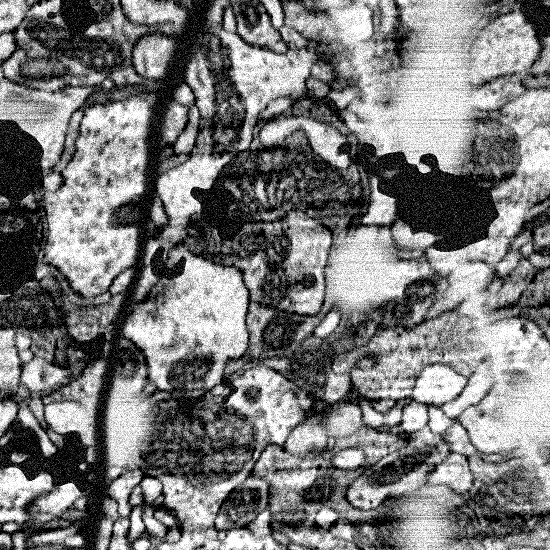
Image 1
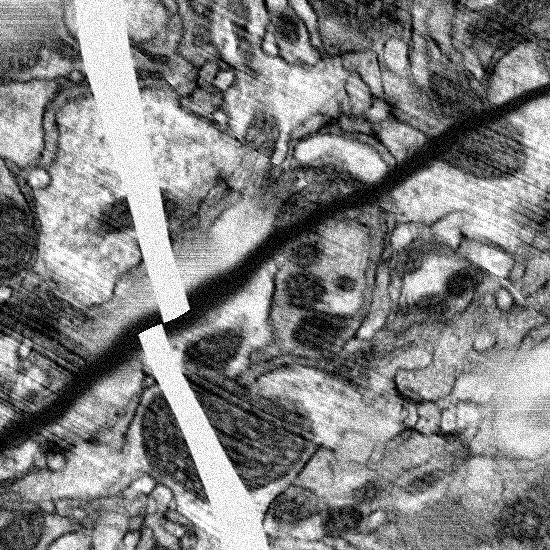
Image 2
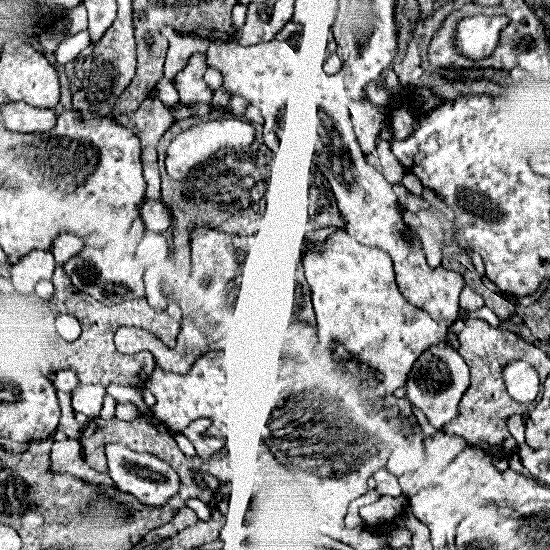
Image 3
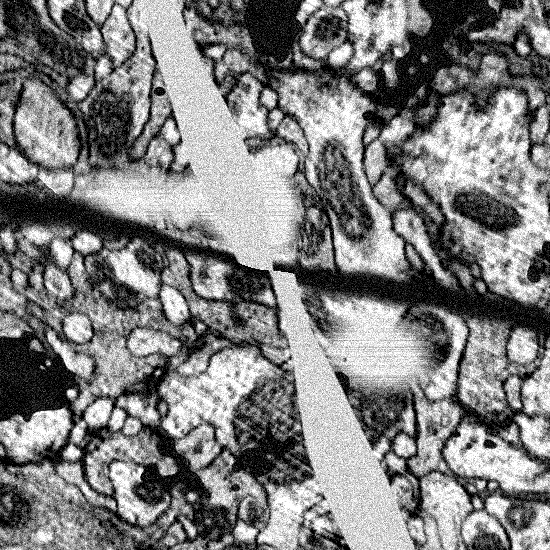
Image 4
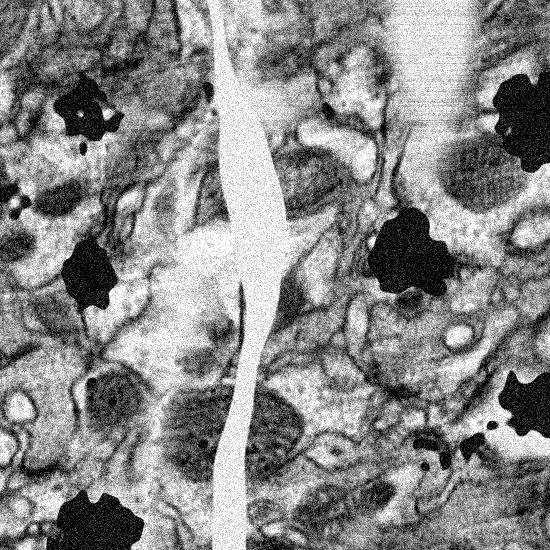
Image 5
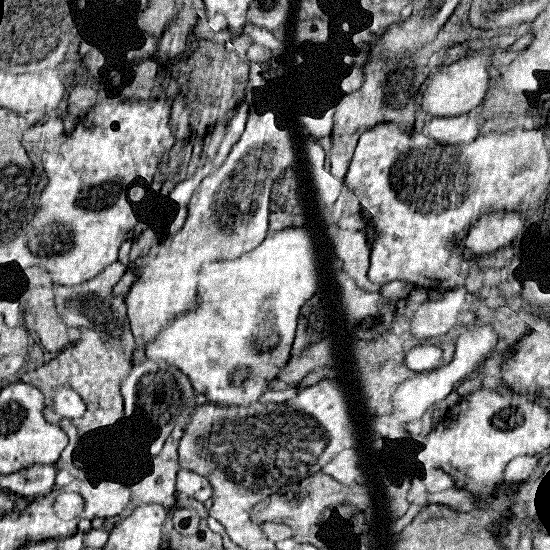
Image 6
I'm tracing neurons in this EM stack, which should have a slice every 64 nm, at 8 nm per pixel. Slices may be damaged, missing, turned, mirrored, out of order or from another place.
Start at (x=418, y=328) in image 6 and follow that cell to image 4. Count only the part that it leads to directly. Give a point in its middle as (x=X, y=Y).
(x=57, y=282)

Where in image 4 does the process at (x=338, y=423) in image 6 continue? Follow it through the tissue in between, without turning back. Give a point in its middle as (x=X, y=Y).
(x=234, y=388)

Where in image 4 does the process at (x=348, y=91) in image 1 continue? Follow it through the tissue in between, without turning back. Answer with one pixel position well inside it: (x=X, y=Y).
(x=169, y=132)

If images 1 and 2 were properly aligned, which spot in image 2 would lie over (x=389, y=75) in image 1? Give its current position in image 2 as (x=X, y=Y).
(x=429, y=111)

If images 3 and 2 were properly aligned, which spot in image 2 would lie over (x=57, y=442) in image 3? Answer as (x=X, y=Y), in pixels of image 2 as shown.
(x=489, y=460)

